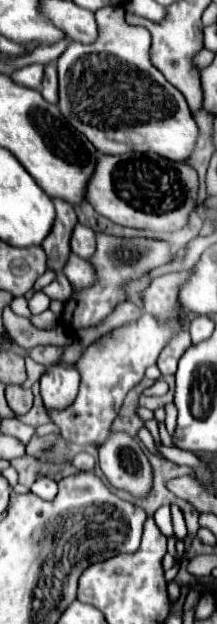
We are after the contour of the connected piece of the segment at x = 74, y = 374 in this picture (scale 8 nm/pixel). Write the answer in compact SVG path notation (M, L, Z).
M55 360L41 376L41 398L45 408L67 408L75 400L77 388L79 372L75 366L65 366L63 360Z

